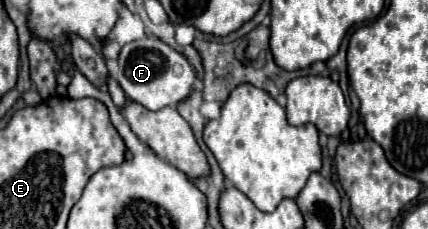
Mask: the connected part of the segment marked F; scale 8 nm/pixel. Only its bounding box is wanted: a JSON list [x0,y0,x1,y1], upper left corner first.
[116,38,196,110]

